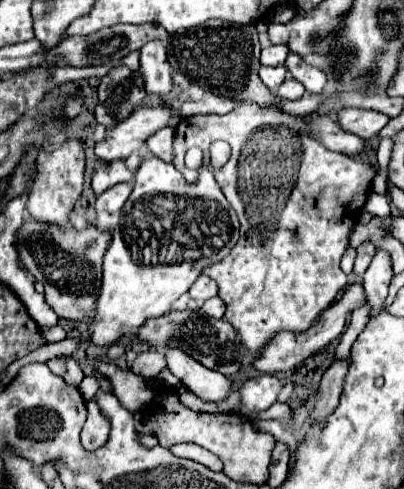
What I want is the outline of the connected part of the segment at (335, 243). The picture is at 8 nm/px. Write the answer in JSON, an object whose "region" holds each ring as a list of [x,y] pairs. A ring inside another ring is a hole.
{"region":[[[239,104],[233,112],[223,116],[189,116],[179,122],[173,142],[173,166],[183,174],[187,182],[195,182],[199,176],[197,170],[189,170],[183,162],[185,152],[193,146],[199,146],[203,150],[201,166],[213,172],[217,184],[221,186],[225,198],[229,200],[241,222],[241,238],[233,246],[231,254],[221,262],[203,268],[203,274],[213,278],[219,286],[219,298],[227,304],[225,320],[233,328],[237,328],[243,344],[253,354],[259,354],[275,332],[305,332],[317,320],[317,316],[331,306],[337,292],[347,284],[347,276],[339,268],[339,260],[347,248],[347,236],[361,216],[361,208],[367,200],[375,168],[369,162],[355,162],[347,154],[329,152],[317,140],[305,136],[305,132],[301,132],[301,124],[297,124],[297,118],[293,118],[291,114],[281,112],[277,108],[261,108],[257,104]],[[213,140],[227,140],[233,150],[231,160],[219,170],[213,170],[209,166],[209,146]],[[239,170],[275,170],[275,206],[273,196],[269,194],[269,184],[257,180],[255,174],[241,174]]]}

